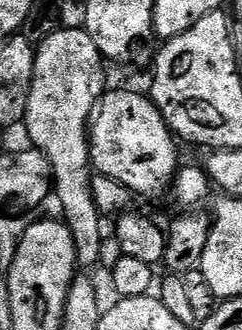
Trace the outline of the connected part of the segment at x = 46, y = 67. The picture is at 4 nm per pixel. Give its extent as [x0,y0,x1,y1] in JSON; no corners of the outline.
[23,28,107,267]

